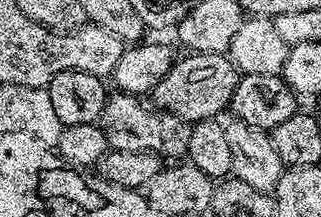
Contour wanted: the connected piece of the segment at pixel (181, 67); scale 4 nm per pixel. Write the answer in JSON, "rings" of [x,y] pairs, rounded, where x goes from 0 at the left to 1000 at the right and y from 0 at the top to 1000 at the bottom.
{"rings":[[[607,244],[551,276],[474,415],[477,479],[583,567],[651,558],[704,521],[735,419],[748,332],[704,244]]]}

